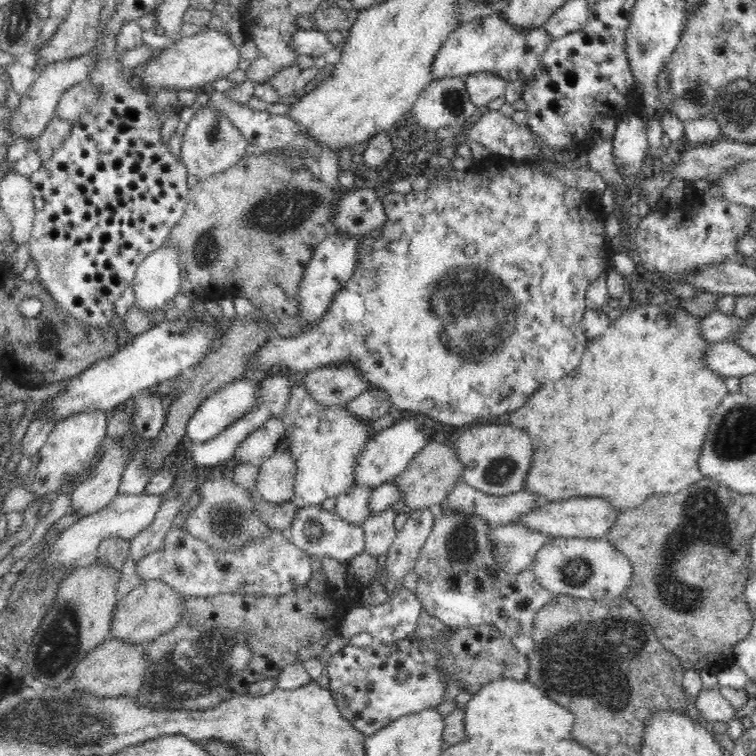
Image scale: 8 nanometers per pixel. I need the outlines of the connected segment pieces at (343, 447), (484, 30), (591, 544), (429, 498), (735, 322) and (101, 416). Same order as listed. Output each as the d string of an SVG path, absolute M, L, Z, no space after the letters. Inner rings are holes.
M303 384L292 386L290 388L289 406L280 416L281 422L285 426L285 440L290 444L289 453L297 465L297 474L295 477L294 496L292 503L299 507L321 505L326 498L337 497L340 493L348 490L356 478L356 461L360 456L361 450L368 444L371 432L371 426L364 421L348 413L346 406L324 407L307 393Z
M498 10L490 16L462 24L448 35L434 58L432 78L466 78L482 72L501 76L506 82L520 80L525 84L540 65L540 58L550 42L550 35L543 26L532 30L516 28L508 24L503 11Z
M552 537L537 552L531 569L539 585L552 594L568 594L582 599L622 596L632 576L630 562L606 537L596 539Z
M428 441L424 449L410 461L409 468L395 480L395 485L403 492L403 502L406 506L414 510L435 510L452 492L454 486L463 480L462 470L464 465L459 462L452 449L435 441Z
M719 310L707 314L699 320L702 338L712 344L726 339L732 339L732 342L735 342L735 336L744 323L745 320L742 318L733 314L724 314Z
M102 411L82 412L58 421L50 432L47 442L31 458L32 468L23 481L23 487L42 498L54 497L60 486L70 482L73 477L89 467L98 448L107 436L110 415Z

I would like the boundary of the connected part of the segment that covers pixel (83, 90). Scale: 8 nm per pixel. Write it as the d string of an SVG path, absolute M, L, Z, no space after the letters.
M81 83L72 85L59 98L55 117L68 120L74 124L78 117L85 113L99 99L99 90L91 84L82 86Z

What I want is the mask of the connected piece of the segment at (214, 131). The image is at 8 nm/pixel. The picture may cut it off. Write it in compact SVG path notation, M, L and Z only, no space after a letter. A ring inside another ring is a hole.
M206 105L187 124L181 143L181 161L186 165L188 174L203 181L208 176L228 170L236 162L240 162L248 143L246 137L240 134L240 129L232 125L228 117L218 115L212 107Z

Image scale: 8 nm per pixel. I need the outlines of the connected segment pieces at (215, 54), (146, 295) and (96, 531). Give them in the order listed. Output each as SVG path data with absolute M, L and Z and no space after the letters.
M209 25L194 36L181 37L178 42L170 43L164 50L155 53L154 57L146 63L144 75L137 79L138 83L145 83L145 89L150 92L160 90L201 90L211 88L218 78L229 77L233 71L238 70L240 53L236 44L227 34L222 34Z
M167 242L148 254L138 266L133 280L135 305L140 310L158 312L166 308L180 284L179 250Z
M145 492L138 495L119 494L106 508L84 516L77 522L70 525L65 531L62 531L52 550L43 558L43 568L47 568L49 572L54 572L58 568L68 568L73 570L79 565L87 563L93 559L99 548L100 542L104 538L122 538L124 540L132 540L135 536L148 528L152 524L156 511L159 509L161 502L167 497L165 494L148 495Z

